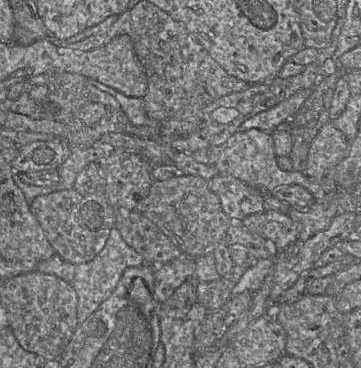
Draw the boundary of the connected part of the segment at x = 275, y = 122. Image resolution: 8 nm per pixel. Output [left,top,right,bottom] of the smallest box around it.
[238,88,313,133]

